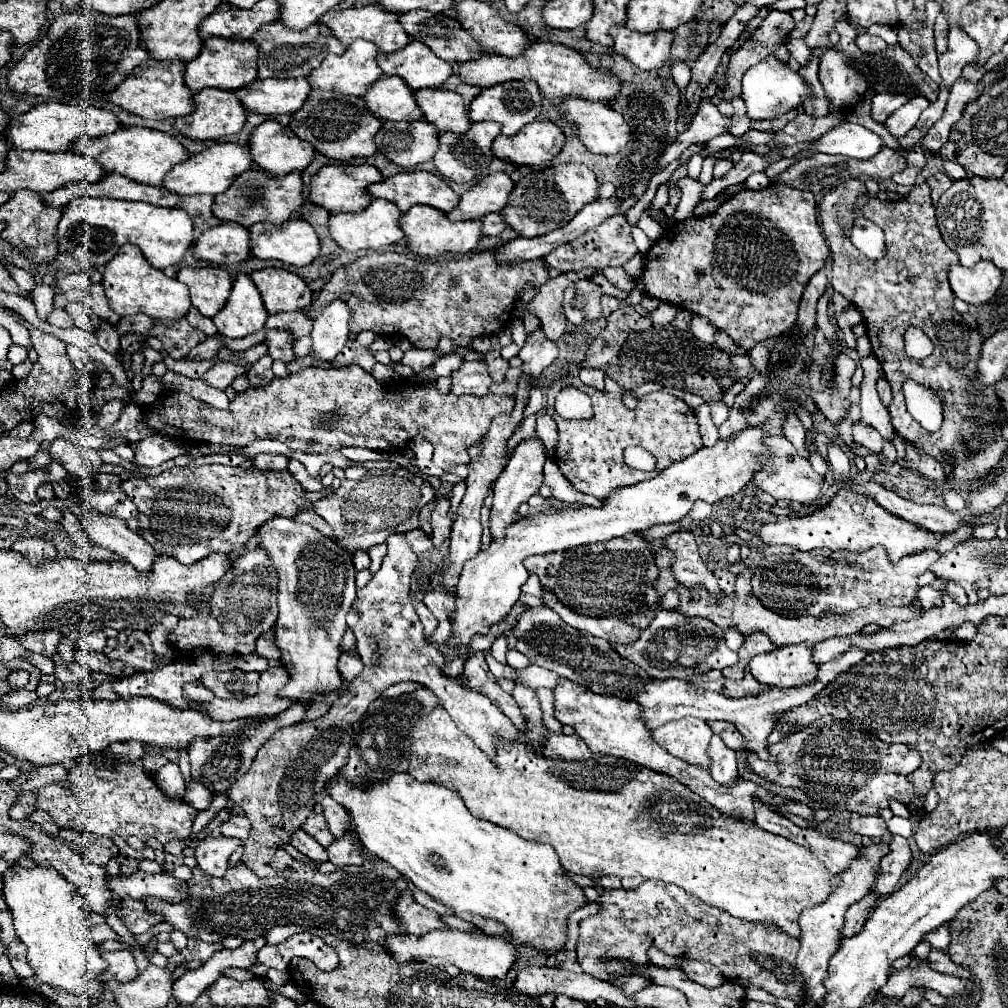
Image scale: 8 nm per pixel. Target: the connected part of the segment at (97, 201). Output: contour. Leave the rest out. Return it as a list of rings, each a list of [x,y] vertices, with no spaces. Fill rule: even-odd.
[[[74,198],[62,208],[62,218],[56,230],[60,252],[68,252],[80,264],[90,268],[106,266],[124,242],[136,244],[152,268],[164,270],[182,260],[192,246],[192,222],[180,208],[162,208],[148,202],[126,202],[112,198]]]

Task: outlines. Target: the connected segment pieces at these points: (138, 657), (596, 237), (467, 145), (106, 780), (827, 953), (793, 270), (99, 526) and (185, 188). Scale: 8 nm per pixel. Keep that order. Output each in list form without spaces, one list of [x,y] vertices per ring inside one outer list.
[[[134,628],[132,634],[128,634],[126,642],[120,644],[118,638],[110,638],[106,648],[102,650],[110,660],[118,660],[136,672],[146,672],[156,666],[156,656],[152,652],[152,644],[146,632]]]
[[[612,216],[606,220],[606,224],[598,224],[598,228],[590,228],[590,232],[584,232],[578,236],[578,240],[572,240],[570,244],[564,244],[562,248],[554,248],[554,252],[544,256],[544,262],[558,268],[560,272],[570,272],[570,270],[582,270],[592,266],[594,270],[602,270],[606,266],[624,266],[634,254],[638,254],[638,248],[630,236],[630,224],[626,222],[624,216]]]
[[[474,122],[470,126],[470,130],[464,134],[442,132],[438,136],[438,152],[434,156],[434,164],[436,164],[438,172],[452,182],[464,182],[464,184],[480,178],[492,162],[490,146],[498,134],[500,134],[500,126],[494,122]]]
[[[104,754],[88,756],[88,762],[70,762],[66,782],[44,786],[36,796],[36,808],[48,812],[60,828],[94,832],[98,836],[156,838],[162,844],[186,840],[196,818],[196,810],[188,802],[170,798],[158,788],[154,778],[146,774],[142,760],[120,762],[104,758]]]
[[[880,842],[880,844],[872,844],[868,848],[862,850],[862,856],[858,856],[858,860],[854,860],[854,864],[850,864],[850,868],[846,868],[846,872],[838,874],[838,886],[834,888],[834,892],[830,892],[830,896],[826,898],[826,902],[814,906],[814,908],[806,908],[798,920],[800,924],[800,952],[796,956],[796,968],[800,970],[802,980],[806,980],[806,1002],[816,1004],[824,998],[826,990],[824,990],[824,978],[828,974],[828,962],[834,956],[834,952],[840,946],[840,928],[844,924],[844,914],[846,910],[858,902],[860,898],[864,898],[872,884],[874,884],[874,868],[878,868],[878,862],[882,856],[886,856],[888,852],[888,844]]]
[[[772,184],[764,190],[742,190],[736,196],[728,198],[714,214],[706,216],[706,218],[690,218],[684,222],[674,222],[672,226],[668,226],[662,234],[662,238],[650,248],[648,252],[648,262],[644,262],[644,292],[652,298],[658,298],[662,302],[670,302],[676,304],[678,308],[684,308],[692,314],[704,316],[708,318],[718,330],[726,332],[734,342],[738,342],[742,348],[750,350],[754,348],[758,342],[780,336],[782,332],[786,332],[794,322],[796,322],[796,314],[798,314],[798,302],[802,298],[802,292],[808,284],[808,280],[826,264],[828,258],[828,244],[824,240],[824,234],[818,226],[818,210],[816,210],[816,198],[812,192],[804,192],[804,190],[794,190],[782,184]]]
[[[84,514],[80,516],[80,522],[94,536],[98,546],[116,552],[138,572],[142,574],[150,572],[156,560],[154,548],[148,542],[144,542],[140,534],[128,530],[122,518],[104,516],[104,514]]]
[[[218,142],[218,144],[212,144],[210,148],[202,150],[200,154],[190,156],[186,162],[176,164],[176,168],[164,176],[162,188],[170,190],[174,194],[180,194],[180,196],[194,196],[194,194],[218,196],[218,194],[226,192],[226,188],[234,182],[234,178],[240,176],[242,172],[246,172],[250,166],[252,166],[252,158],[250,158],[250,152],[246,146]]]

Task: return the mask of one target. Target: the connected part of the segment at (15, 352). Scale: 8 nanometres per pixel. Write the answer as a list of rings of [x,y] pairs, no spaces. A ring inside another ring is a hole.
[[[12,344],[12,346],[10,346],[8,360],[10,360],[12,364],[20,364],[20,362],[24,362],[26,358],[28,358],[28,350],[26,350],[24,346],[16,346],[16,344]]]

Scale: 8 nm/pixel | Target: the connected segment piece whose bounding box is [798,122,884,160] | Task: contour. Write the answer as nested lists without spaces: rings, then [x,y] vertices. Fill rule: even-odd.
[[[844,122],[844,124],[836,126],[834,130],[826,132],[822,138],[812,142],[810,146],[802,148],[798,154],[806,156],[806,154],[822,152],[822,154],[830,154],[830,156],[842,154],[842,156],[850,156],[850,158],[858,158],[858,160],[870,160],[882,148],[884,148],[884,142],[874,132],[866,130],[864,126]]]

